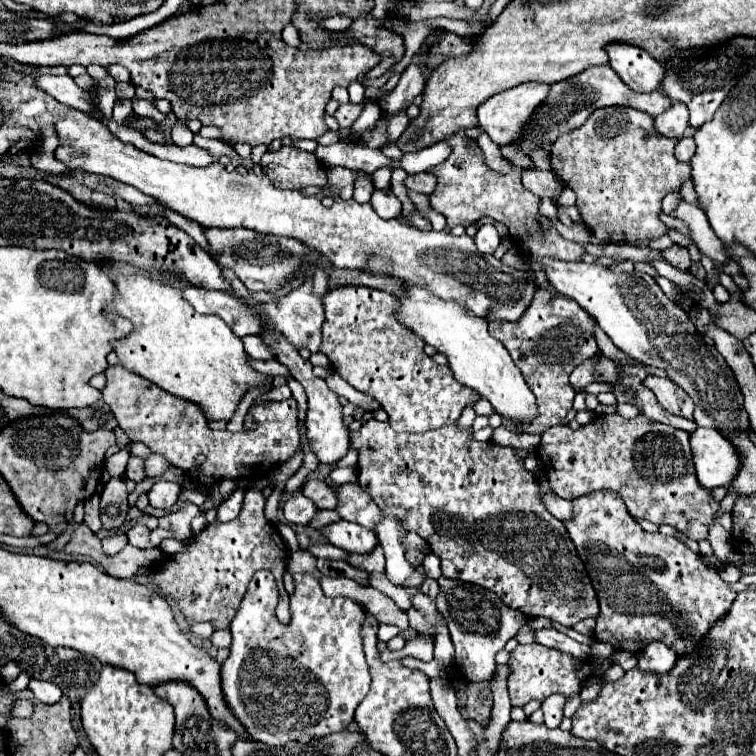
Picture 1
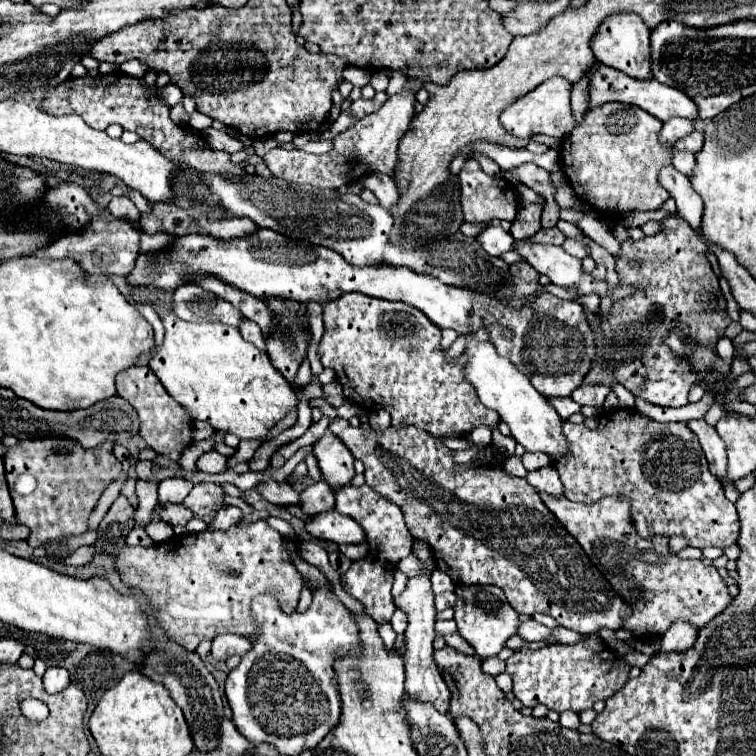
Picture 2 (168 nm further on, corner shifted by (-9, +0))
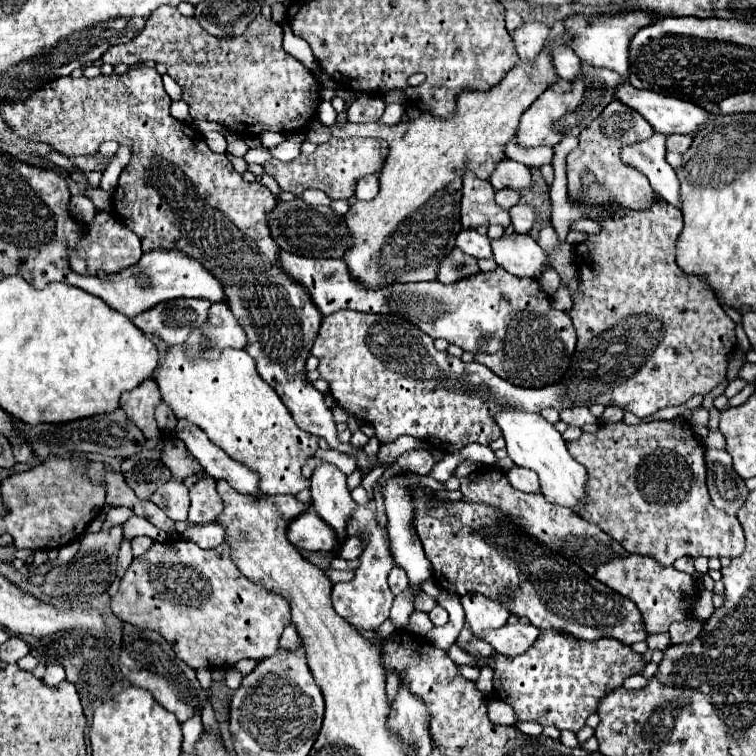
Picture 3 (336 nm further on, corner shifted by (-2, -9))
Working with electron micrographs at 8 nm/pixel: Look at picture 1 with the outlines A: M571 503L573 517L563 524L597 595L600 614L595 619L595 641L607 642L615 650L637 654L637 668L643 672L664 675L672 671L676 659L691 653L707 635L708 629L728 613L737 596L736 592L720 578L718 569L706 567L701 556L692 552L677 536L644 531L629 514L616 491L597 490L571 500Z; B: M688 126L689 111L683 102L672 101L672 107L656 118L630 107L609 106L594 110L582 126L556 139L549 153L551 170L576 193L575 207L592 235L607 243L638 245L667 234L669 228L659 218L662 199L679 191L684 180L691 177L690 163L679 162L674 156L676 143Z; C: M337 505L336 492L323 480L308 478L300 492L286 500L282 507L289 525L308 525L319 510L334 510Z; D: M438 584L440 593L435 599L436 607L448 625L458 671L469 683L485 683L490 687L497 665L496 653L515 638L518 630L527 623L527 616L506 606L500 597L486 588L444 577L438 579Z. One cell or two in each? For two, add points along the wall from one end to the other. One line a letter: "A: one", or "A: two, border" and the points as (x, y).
A: two, border (636, 653), (648, 643), (657, 639), (670, 646), (678, 657)
B: two, border (653, 118), (653, 127), (659, 133), (677, 139)
C: two, border (300, 493), (305, 495), (319, 509)
D: one

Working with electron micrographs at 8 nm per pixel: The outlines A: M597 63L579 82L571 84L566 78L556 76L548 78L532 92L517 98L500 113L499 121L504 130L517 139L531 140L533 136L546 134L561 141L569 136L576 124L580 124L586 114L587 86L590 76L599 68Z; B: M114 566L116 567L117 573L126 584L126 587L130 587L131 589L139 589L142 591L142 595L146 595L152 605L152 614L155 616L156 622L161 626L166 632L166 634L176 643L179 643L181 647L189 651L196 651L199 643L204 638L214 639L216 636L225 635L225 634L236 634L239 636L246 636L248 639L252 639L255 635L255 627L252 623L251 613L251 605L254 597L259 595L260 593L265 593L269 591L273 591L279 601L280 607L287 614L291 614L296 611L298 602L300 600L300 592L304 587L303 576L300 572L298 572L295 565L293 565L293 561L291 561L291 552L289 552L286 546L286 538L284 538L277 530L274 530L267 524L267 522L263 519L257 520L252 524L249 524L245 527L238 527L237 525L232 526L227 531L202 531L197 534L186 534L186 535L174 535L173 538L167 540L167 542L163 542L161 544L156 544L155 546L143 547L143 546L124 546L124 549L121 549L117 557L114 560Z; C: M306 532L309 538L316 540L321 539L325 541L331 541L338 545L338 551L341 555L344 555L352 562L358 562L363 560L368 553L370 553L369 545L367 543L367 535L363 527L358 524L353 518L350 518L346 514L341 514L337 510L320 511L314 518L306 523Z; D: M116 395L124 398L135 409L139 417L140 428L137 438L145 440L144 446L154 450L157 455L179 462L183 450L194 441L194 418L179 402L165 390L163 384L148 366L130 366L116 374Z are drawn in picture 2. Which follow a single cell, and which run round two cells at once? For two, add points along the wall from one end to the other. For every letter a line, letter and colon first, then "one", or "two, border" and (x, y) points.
A: two, border (572, 85), (569, 102), (571, 113), (576, 123)
B: one
C: two, border (366, 543), (352, 544), (338, 545)
D: one

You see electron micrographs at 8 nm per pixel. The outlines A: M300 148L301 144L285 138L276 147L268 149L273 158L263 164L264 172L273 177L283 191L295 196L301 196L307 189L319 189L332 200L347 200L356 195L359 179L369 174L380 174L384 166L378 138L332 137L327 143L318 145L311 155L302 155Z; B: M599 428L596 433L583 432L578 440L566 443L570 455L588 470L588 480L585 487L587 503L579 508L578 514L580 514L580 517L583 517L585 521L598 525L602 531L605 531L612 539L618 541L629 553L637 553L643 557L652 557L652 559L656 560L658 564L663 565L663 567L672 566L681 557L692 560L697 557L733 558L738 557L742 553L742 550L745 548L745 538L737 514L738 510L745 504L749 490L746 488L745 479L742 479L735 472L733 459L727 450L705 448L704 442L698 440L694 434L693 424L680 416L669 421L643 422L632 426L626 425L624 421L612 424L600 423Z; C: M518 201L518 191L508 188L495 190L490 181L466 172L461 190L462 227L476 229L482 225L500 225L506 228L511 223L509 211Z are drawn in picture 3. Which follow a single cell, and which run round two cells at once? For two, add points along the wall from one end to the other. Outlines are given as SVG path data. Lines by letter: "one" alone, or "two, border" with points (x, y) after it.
A: two, border (300, 154), (289, 161), (273, 158)
B: two, border (705, 448), (706, 486), (711, 501), (718, 508), (736, 516)
C: two, border (495, 190), (495, 202), (508, 211)

